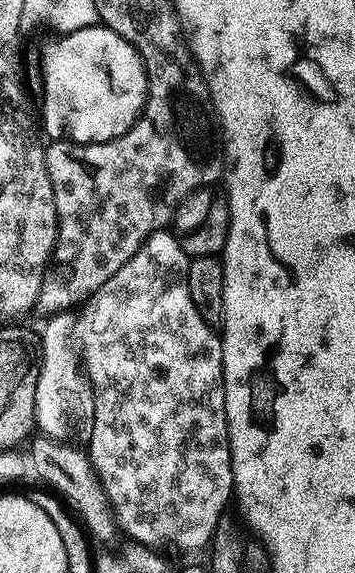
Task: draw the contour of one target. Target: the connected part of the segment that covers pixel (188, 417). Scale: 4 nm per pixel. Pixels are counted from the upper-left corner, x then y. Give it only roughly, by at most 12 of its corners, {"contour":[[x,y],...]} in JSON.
{"contour":[[155,230],[77,316],[118,529],[232,501],[223,339]]}

